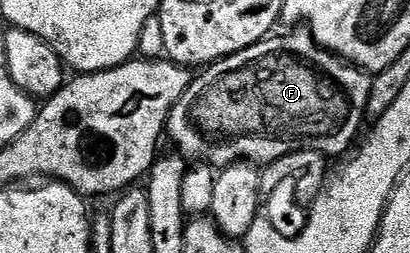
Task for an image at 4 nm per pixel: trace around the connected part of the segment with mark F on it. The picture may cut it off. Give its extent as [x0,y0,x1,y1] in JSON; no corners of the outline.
[166,29,371,168]

